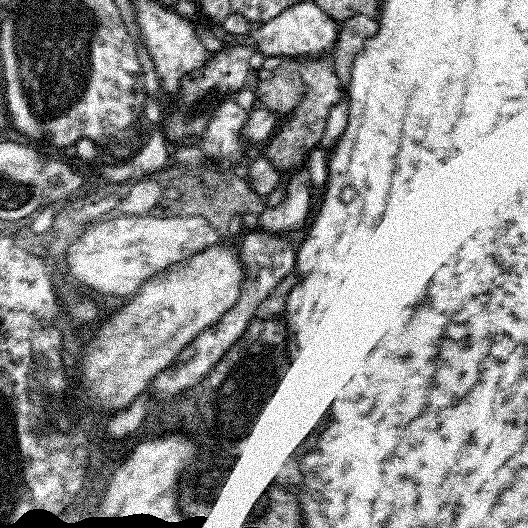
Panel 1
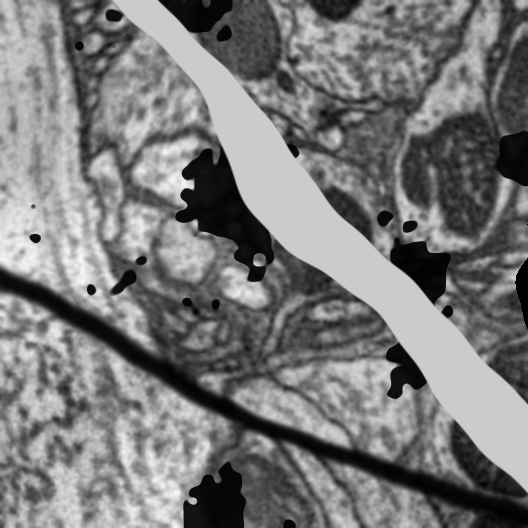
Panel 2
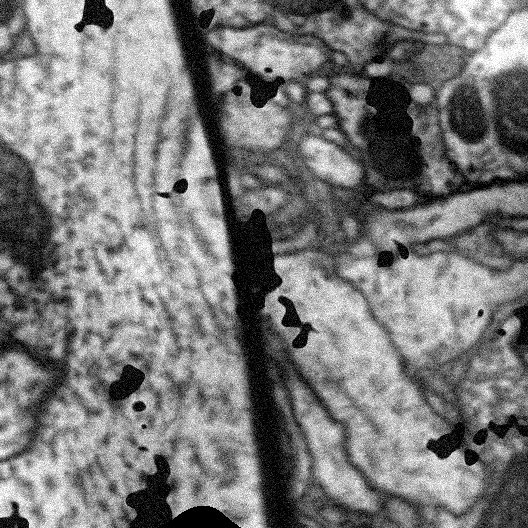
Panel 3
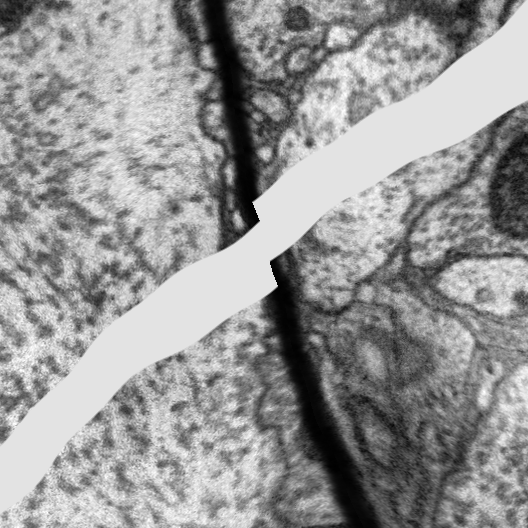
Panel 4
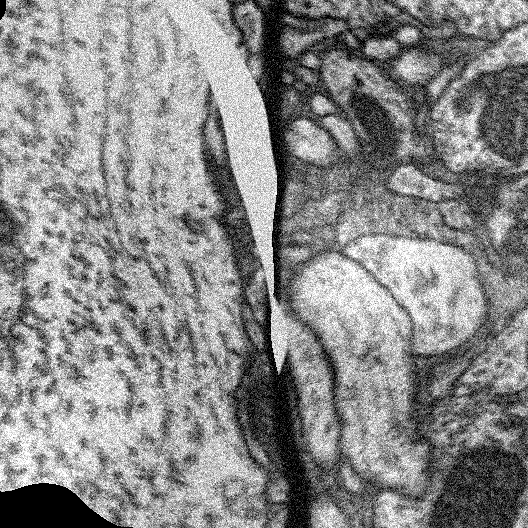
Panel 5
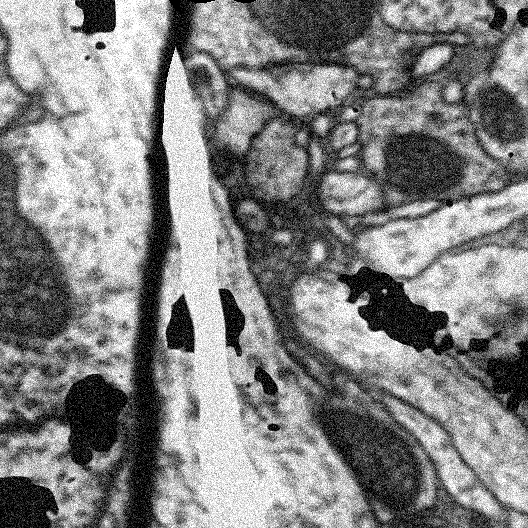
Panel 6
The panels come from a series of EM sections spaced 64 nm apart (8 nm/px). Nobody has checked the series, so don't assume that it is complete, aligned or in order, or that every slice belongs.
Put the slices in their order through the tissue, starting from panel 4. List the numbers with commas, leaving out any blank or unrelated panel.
4, 1, 5, 2, 3, 6

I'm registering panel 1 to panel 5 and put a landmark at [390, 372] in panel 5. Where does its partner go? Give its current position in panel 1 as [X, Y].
[135, 322]

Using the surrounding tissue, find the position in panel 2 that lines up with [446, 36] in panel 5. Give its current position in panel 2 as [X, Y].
[373, 105]

